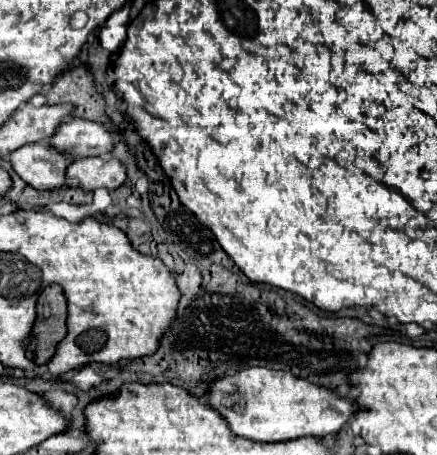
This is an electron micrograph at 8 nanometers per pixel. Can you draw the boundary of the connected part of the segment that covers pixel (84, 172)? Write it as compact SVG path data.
M86 157L74 159L66 169L66 183L72 187L90 193L98 187L118 189L126 181L126 169L118 159L100 159L100 157Z

